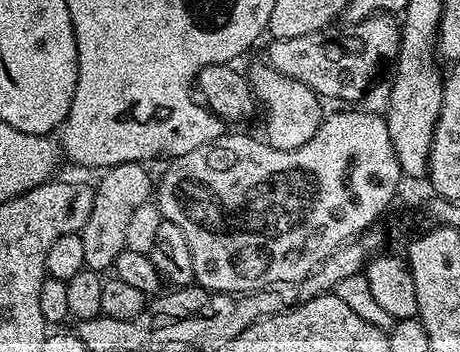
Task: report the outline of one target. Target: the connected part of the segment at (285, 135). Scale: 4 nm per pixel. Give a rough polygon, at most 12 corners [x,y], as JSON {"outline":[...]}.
{"outline":[[267,63],[247,70],[268,116],[266,140],[297,149],[314,139],[322,101]]}

